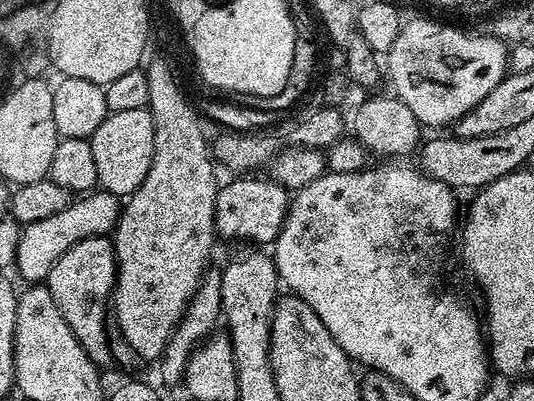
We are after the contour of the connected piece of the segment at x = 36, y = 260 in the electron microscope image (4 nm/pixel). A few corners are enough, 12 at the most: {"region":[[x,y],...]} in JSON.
{"region":[[95,190],[21,229],[16,269],[42,282],[76,242],[109,237],[119,197]]}

